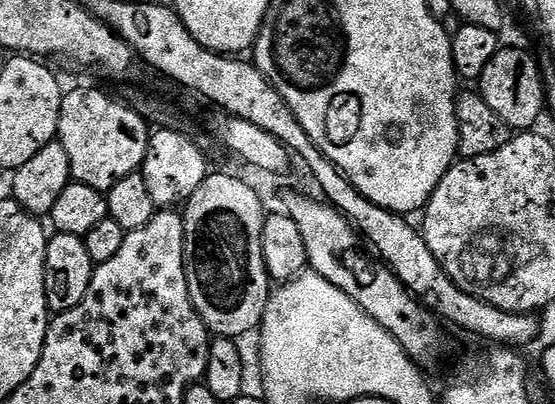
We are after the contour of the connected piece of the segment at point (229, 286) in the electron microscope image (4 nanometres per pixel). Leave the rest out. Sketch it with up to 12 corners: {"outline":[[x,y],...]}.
{"outline":[[211,174],[182,218],[187,285],[219,338],[273,291],[262,198]]}

